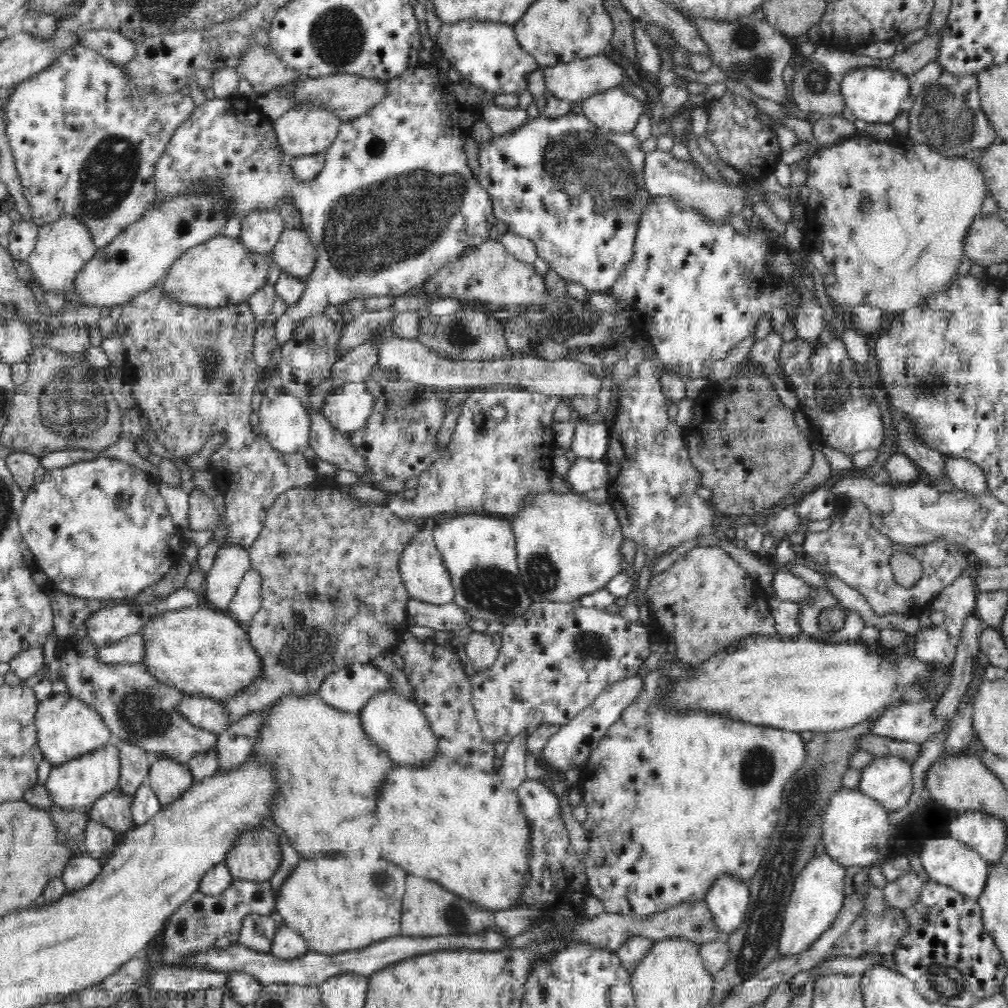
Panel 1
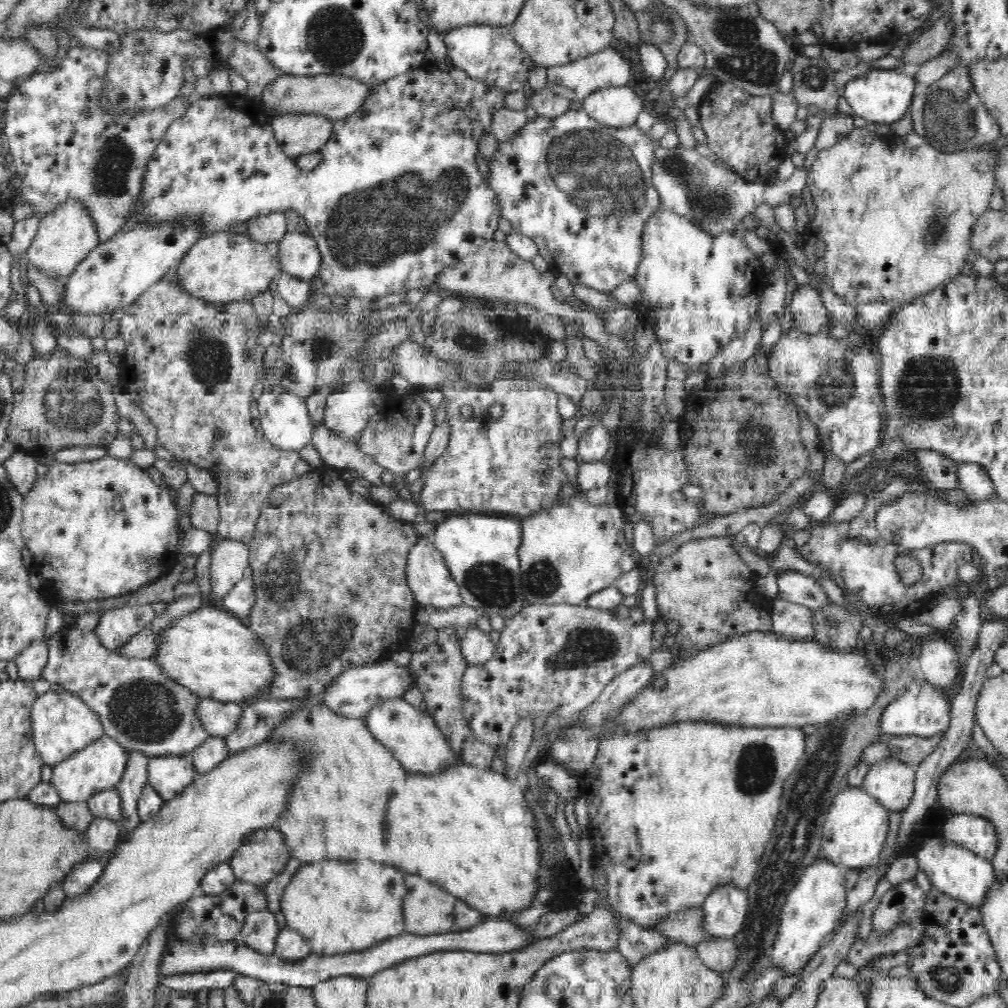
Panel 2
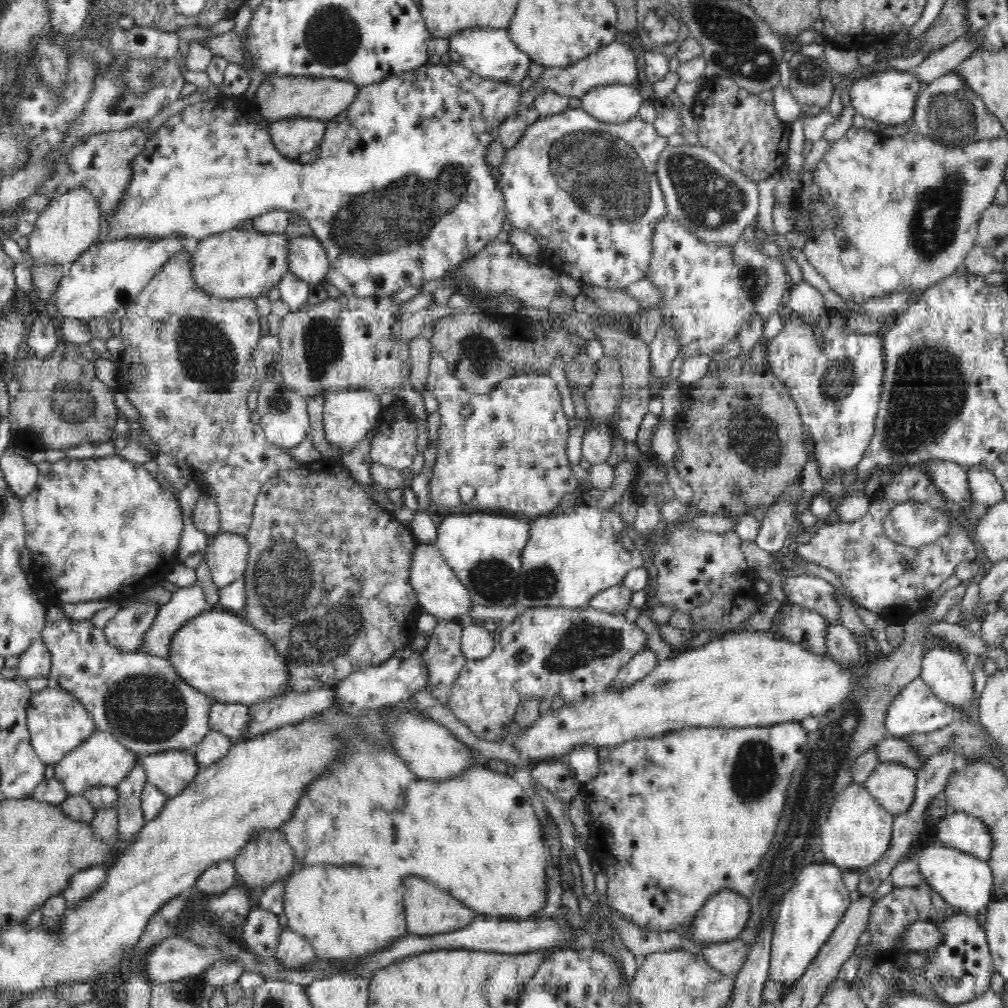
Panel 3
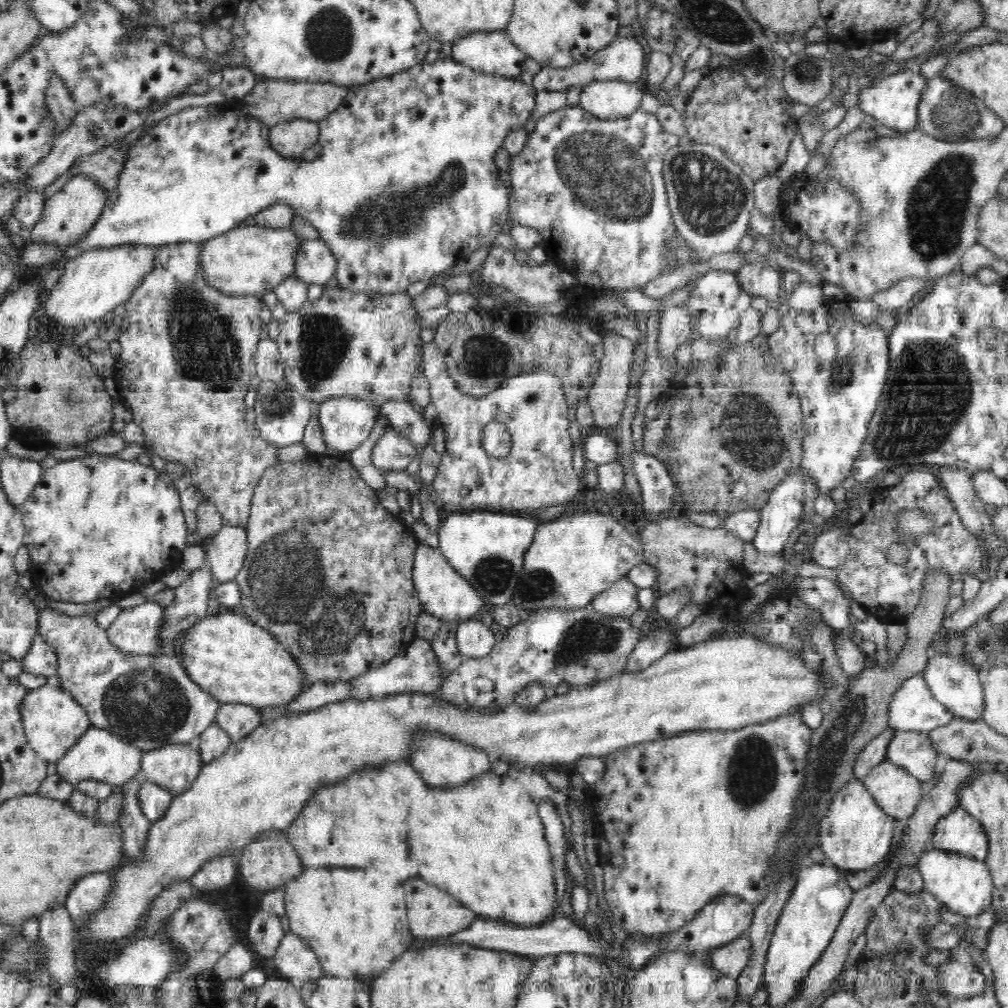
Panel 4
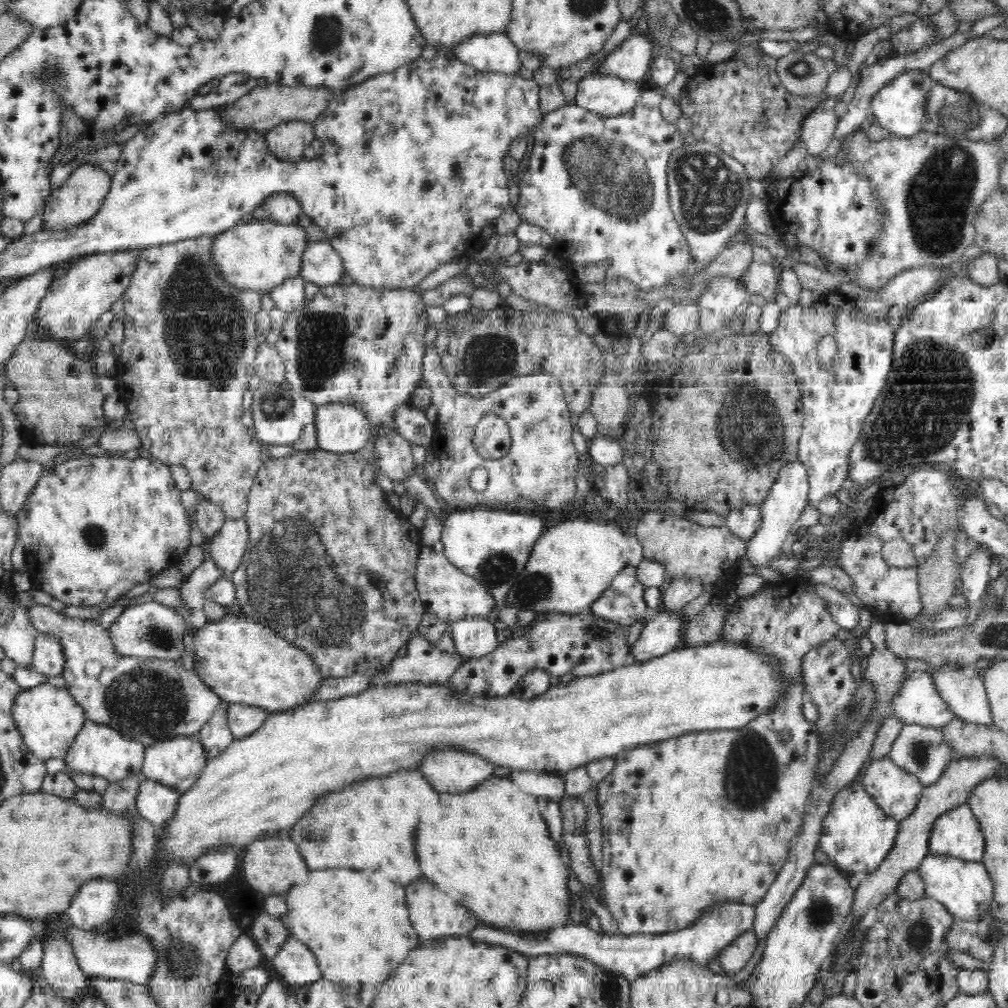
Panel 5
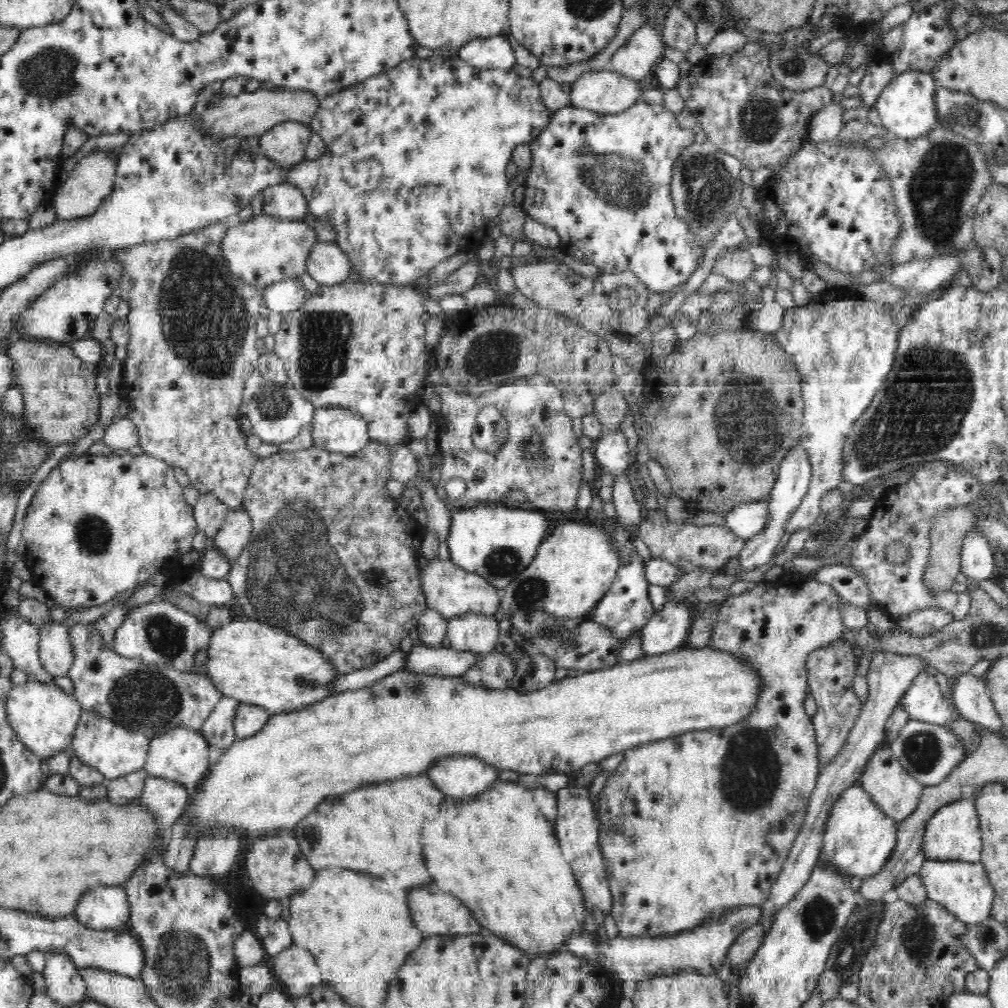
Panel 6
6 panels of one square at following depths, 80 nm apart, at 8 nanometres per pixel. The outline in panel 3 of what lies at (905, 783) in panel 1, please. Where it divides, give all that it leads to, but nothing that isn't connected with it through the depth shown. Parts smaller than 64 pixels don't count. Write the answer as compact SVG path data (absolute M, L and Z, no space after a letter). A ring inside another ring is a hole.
M878 763L863 782L868 792L894 816L909 810L915 801L917 776L914 769L900 763Z

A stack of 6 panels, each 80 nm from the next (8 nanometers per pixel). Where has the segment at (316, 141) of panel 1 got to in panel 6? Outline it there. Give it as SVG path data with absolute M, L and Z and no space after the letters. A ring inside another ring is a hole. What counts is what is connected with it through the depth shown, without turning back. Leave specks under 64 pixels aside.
M288 121L259 136L259 152L279 170L290 170L306 160L305 152L313 130L309 125Z

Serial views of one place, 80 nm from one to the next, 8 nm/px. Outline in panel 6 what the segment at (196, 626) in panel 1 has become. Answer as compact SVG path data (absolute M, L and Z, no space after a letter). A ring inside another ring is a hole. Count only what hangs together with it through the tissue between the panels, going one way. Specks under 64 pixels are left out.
M251 618L231 620L212 629L210 639L204 643L208 652L206 677L223 696L235 698L240 703L262 706L272 715L294 711L328 698L334 694L336 682L341 676L326 660L325 654L308 646L300 637Z

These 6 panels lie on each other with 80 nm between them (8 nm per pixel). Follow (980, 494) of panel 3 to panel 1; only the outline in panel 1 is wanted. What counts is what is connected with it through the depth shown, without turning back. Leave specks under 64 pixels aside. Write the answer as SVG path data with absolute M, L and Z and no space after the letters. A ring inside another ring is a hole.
M946 456L944 473L954 484L955 488L966 491L970 495L977 495L986 492L987 479L984 471L974 462L965 459L954 459Z

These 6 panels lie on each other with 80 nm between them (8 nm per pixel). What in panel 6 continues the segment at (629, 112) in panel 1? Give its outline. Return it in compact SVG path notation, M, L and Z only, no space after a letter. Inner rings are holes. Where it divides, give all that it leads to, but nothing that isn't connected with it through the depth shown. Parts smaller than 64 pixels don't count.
M607 69L584 72L571 84L570 106L600 114L618 114L641 98L638 81Z

